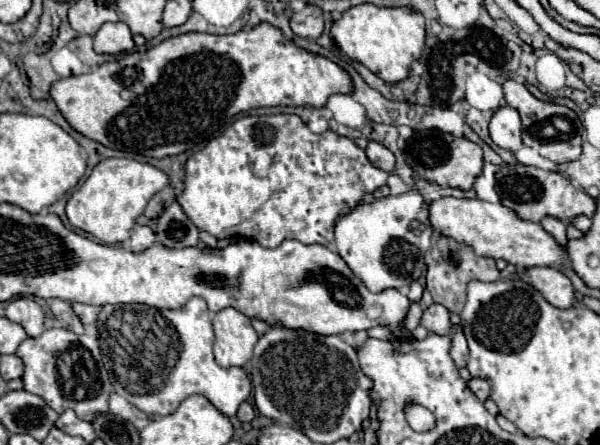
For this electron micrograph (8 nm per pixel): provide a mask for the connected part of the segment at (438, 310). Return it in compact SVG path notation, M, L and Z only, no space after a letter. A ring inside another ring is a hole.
M430 305L422 315L422 327L426 327L432 333L448 335L450 331L450 311L444 305Z

